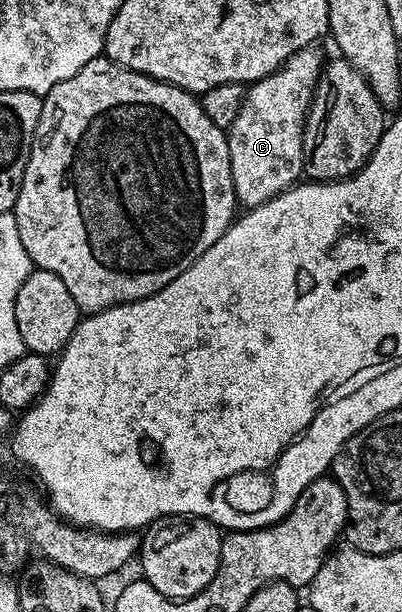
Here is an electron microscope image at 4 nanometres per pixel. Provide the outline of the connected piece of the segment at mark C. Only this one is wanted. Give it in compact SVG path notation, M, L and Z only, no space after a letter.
M307 46L291 52L273 72L253 81L245 89L238 116L226 132L234 199L241 207L243 204L243 209L261 207L299 183L303 175L302 135L306 114L324 71L324 59L313 50Z

